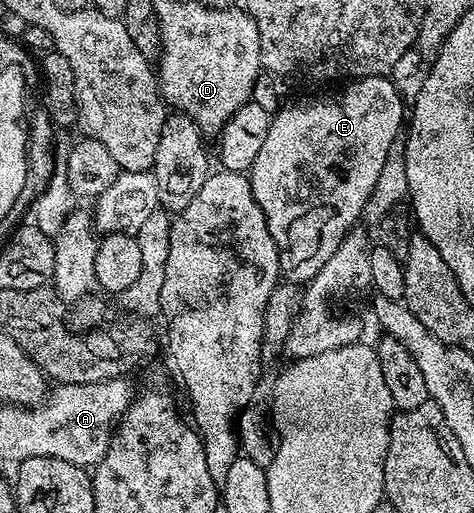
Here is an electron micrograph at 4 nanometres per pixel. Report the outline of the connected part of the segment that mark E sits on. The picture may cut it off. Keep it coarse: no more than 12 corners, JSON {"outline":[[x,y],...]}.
{"outline":[[391,77],[276,111],[250,171],[283,281],[361,221],[406,122]]}

